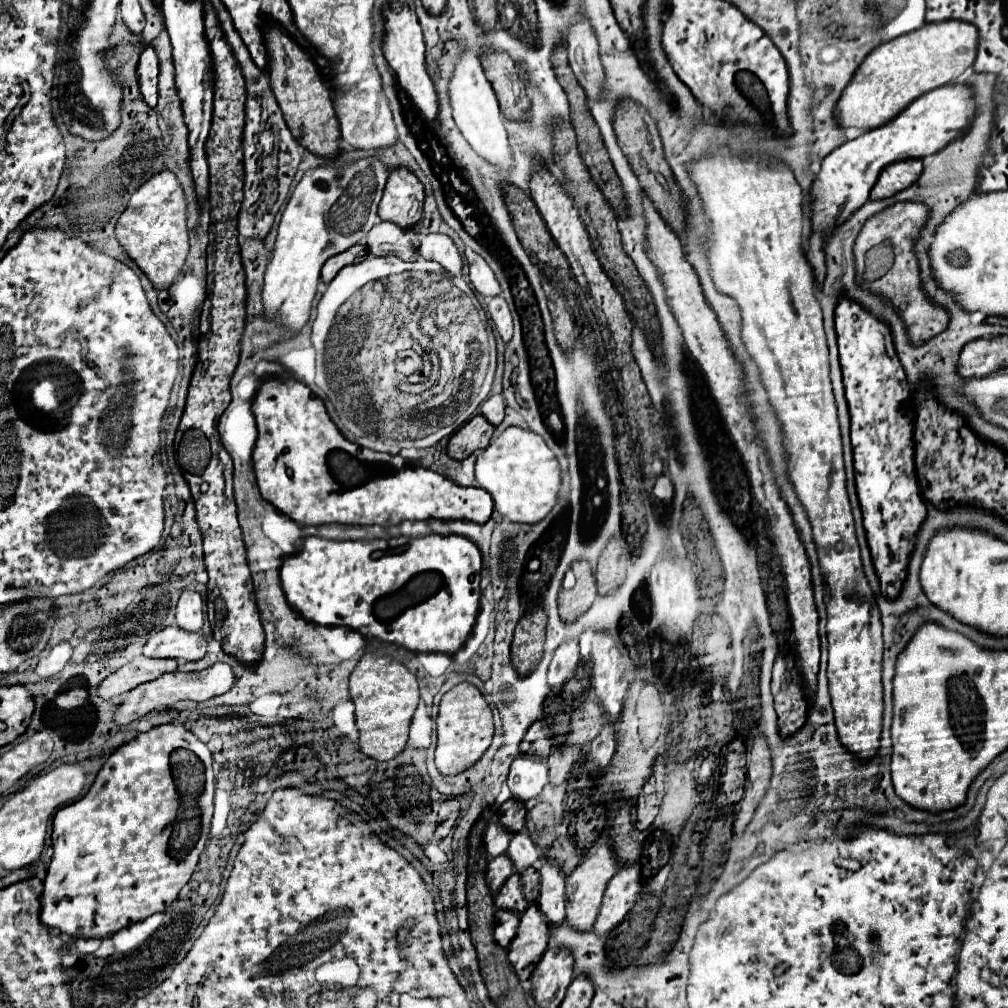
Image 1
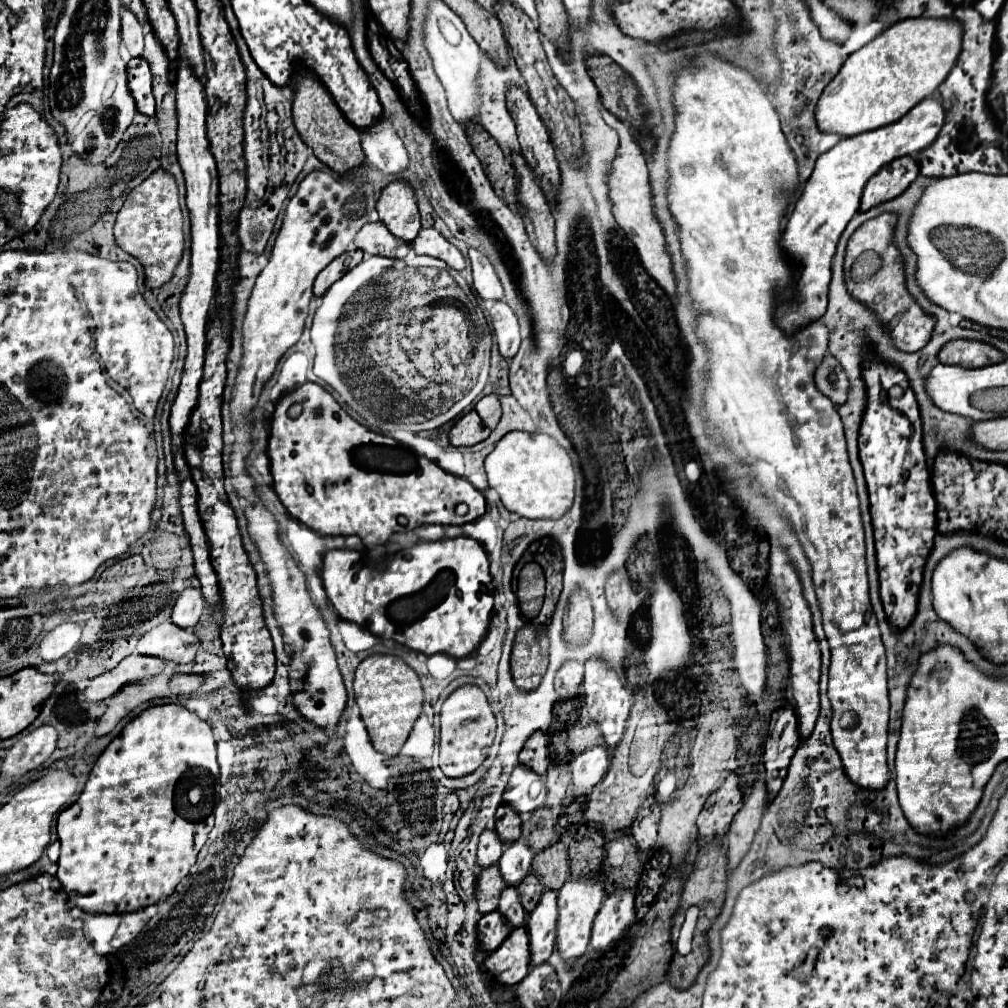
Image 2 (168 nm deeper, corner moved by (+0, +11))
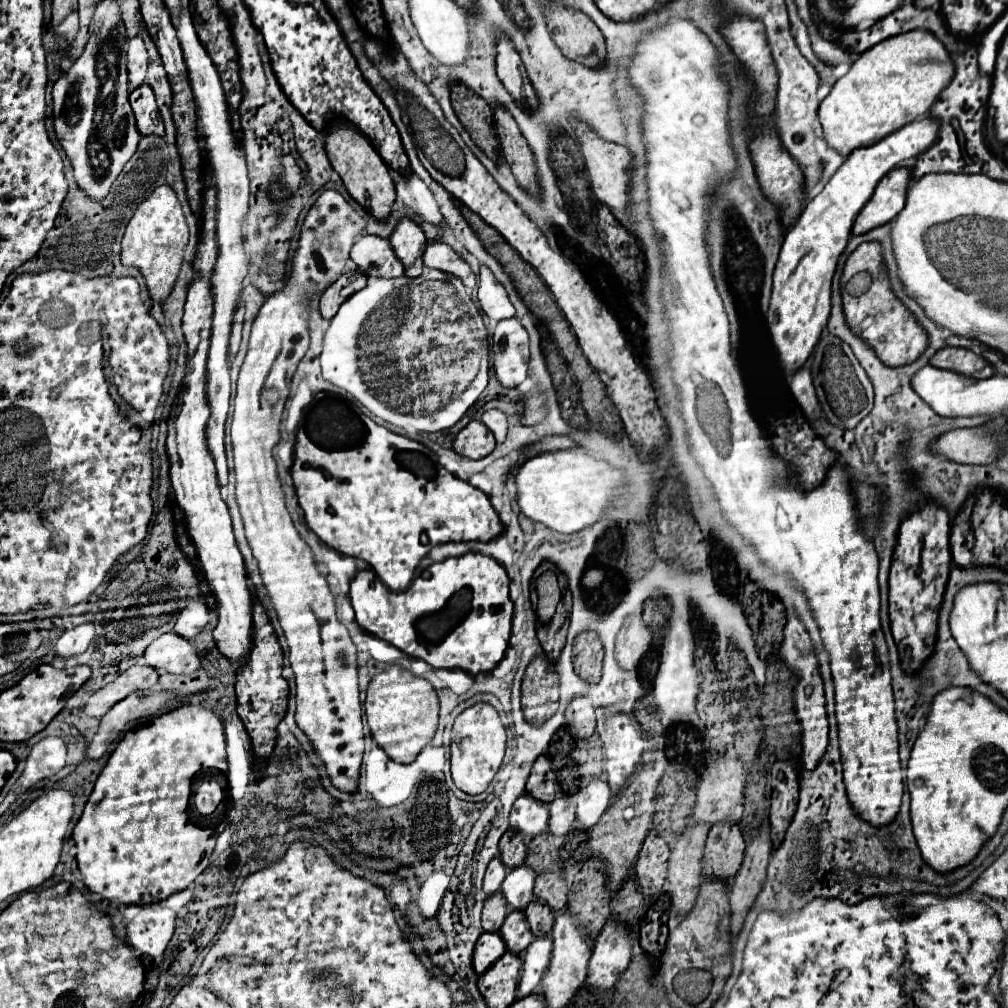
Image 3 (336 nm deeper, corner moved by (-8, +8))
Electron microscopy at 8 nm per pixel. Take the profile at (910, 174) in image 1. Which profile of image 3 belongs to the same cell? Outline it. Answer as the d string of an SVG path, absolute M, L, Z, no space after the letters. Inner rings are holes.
M893 168L889 176L881 178L881 184L877 184L869 204L859 212L855 224L853 224L853 234L863 234L869 232L875 226L881 226L895 218L907 198L907 188L911 180L911 168Z

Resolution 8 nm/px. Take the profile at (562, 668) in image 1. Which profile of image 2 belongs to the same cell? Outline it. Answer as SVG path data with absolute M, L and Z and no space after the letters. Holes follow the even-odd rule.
M565 663L557 675L555 675L555 691L559 693L561 701L575 699L581 695L581 683L583 683L585 669L581 663Z

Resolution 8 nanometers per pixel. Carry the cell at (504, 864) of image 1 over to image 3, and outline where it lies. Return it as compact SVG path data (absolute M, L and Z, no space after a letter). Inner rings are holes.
M495 892L495 896L489 896L483 906L483 928L487 932L497 932L503 926L503 920L507 916L509 908L505 904L505 898Z

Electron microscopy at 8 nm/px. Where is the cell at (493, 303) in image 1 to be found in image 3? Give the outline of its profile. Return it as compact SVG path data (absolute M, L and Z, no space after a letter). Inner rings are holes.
M517 318L501 320L493 332L491 360L499 382L507 388L519 386L527 378L529 334Z

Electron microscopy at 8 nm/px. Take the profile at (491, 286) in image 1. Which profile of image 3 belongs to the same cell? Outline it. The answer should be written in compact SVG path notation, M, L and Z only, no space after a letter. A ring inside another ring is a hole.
M481 266L481 272L479 272L479 304L481 304L481 310L493 320L515 316L515 308L505 288L495 280L493 272L489 272L489 268L485 266Z

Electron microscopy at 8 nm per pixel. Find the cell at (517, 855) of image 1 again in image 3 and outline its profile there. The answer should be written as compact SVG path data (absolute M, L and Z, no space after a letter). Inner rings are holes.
M521 864L521 866L513 868L507 874L507 878L503 880L501 892L513 910L523 910L535 898L533 896L535 876L537 874L527 864Z

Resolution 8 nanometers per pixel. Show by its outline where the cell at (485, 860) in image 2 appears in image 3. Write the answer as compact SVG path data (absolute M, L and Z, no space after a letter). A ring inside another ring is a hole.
M495 856L495 858L489 862L487 872L485 872L485 880L483 880L483 890L485 890L487 896L491 896L493 892L497 892L497 890L501 888L501 882L503 882L505 874L507 874L507 870L505 870L505 866L501 864L501 858Z

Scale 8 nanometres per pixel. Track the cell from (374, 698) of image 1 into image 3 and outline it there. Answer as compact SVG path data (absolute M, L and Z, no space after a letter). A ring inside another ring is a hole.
M389 666L387 670L375 674L369 682L365 714L371 736L377 744L381 744L385 754L399 764L411 764L423 746L431 742L437 730L439 700L435 688L425 678L413 676L401 666Z

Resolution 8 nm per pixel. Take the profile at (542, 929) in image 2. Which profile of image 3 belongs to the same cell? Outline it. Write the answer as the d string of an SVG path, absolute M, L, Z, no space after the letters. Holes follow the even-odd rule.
M551 934L537 936L529 948L523 954L523 968L521 968L521 980L517 988L517 998L529 996L541 982L547 966L549 966L549 956L551 956Z

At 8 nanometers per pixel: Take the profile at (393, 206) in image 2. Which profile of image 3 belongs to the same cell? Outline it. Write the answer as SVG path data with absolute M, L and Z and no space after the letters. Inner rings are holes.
M405 216L399 220L389 240L397 258L405 266L405 274L411 278L419 276L423 272L423 252L427 248L427 238L421 226Z

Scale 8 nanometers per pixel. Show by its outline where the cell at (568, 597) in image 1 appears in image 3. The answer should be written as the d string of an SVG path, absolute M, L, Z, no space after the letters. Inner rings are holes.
M593 630L581 632L573 642L573 664L581 678L595 682L601 672L603 662L603 644Z

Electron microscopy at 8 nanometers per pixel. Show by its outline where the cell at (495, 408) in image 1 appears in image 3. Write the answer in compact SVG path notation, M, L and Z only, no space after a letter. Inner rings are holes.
M487 410L481 416L481 422L495 434L497 444L501 444L505 440L505 434L507 434L507 416L501 410Z

